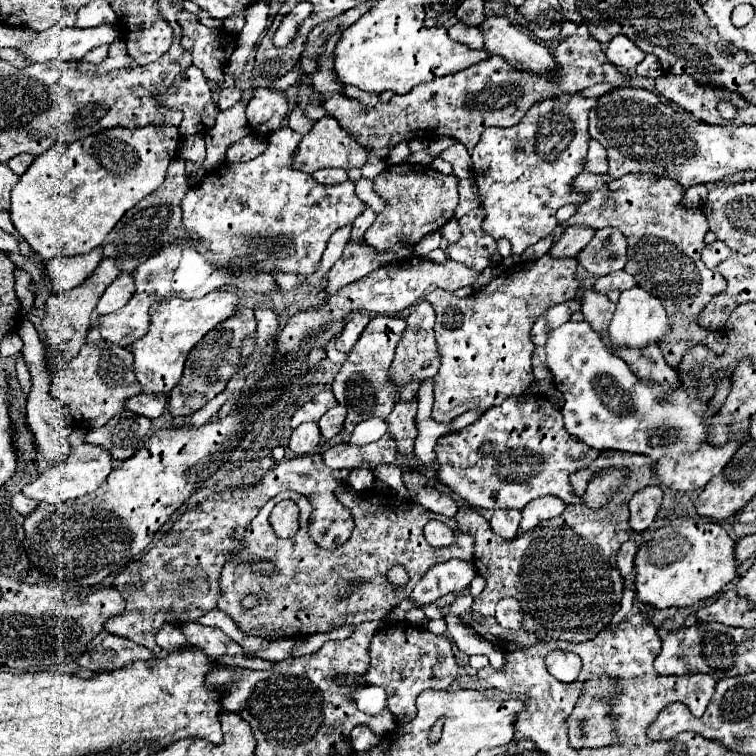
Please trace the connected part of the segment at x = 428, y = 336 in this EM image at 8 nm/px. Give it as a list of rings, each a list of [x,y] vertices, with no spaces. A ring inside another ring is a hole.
[[[418,301],[416,311],[412,311],[406,317],[406,331],[402,333],[402,339],[396,347],[396,355],[394,361],[390,365],[390,383],[396,387],[404,387],[410,381],[418,381],[418,383],[426,383],[428,379],[434,377],[434,373],[438,371],[438,353],[436,353],[436,341],[434,341],[434,309],[432,305],[428,305],[428,301]]]

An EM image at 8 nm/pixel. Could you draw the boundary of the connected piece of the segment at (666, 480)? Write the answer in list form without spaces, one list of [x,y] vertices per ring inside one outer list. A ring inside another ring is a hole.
[[[748,437],[730,439],[728,445],[720,447],[702,443],[698,451],[690,455],[680,455],[674,461],[670,457],[662,457],[660,461],[656,461],[656,473],[660,481],[670,489],[696,491],[704,487],[714,475],[718,475],[738,451],[738,447],[746,441]]]

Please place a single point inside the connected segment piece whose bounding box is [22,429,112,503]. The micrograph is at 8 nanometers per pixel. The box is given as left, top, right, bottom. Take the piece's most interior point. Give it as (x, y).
(86, 469)

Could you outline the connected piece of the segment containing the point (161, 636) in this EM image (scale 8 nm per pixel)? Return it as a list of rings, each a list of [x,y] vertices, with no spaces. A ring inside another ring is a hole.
[[[166,623],[164,627],[160,627],[160,631],[158,631],[158,635],[156,635],[156,641],[158,641],[158,645],[160,645],[166,653],[176,651],[178,647],[188,645],[184,633],[180,633],[180,631],[178,631],[178,625],[172,625],[172,623]]]

